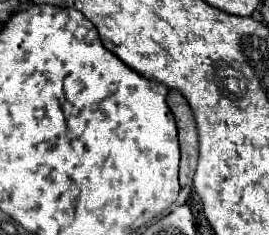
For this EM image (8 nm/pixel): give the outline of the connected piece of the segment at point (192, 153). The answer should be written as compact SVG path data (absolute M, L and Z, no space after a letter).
M169 89L167 105L177 121L179 129L179 147L181 147L181 165L179 165L179 183L181 187L191 185L197 157L199 157L199 141L197 141L197 127L191 113L191 107L183 99L183 95L177 89Z

